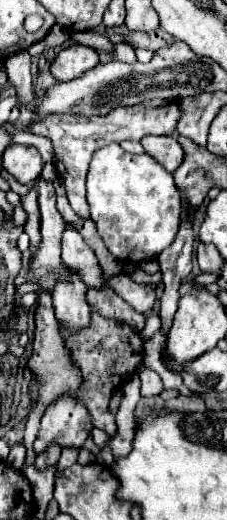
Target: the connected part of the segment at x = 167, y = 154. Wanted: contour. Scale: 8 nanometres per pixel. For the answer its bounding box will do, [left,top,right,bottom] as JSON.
[141,136,185,172]

